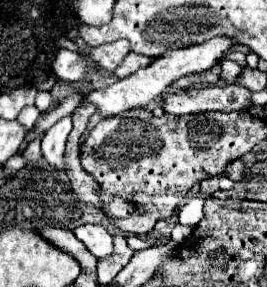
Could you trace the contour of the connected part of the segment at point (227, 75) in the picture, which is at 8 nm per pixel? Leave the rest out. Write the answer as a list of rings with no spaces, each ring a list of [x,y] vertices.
[[[223,59],[223,61],[221,61],[221,73],[219,73],[219,77],[221,77],[223,81],[233,83],[233,81],[239,77],[239,73],[241,73],[241,67],[239,67],[235,61],[229,61],[229,59]]]

